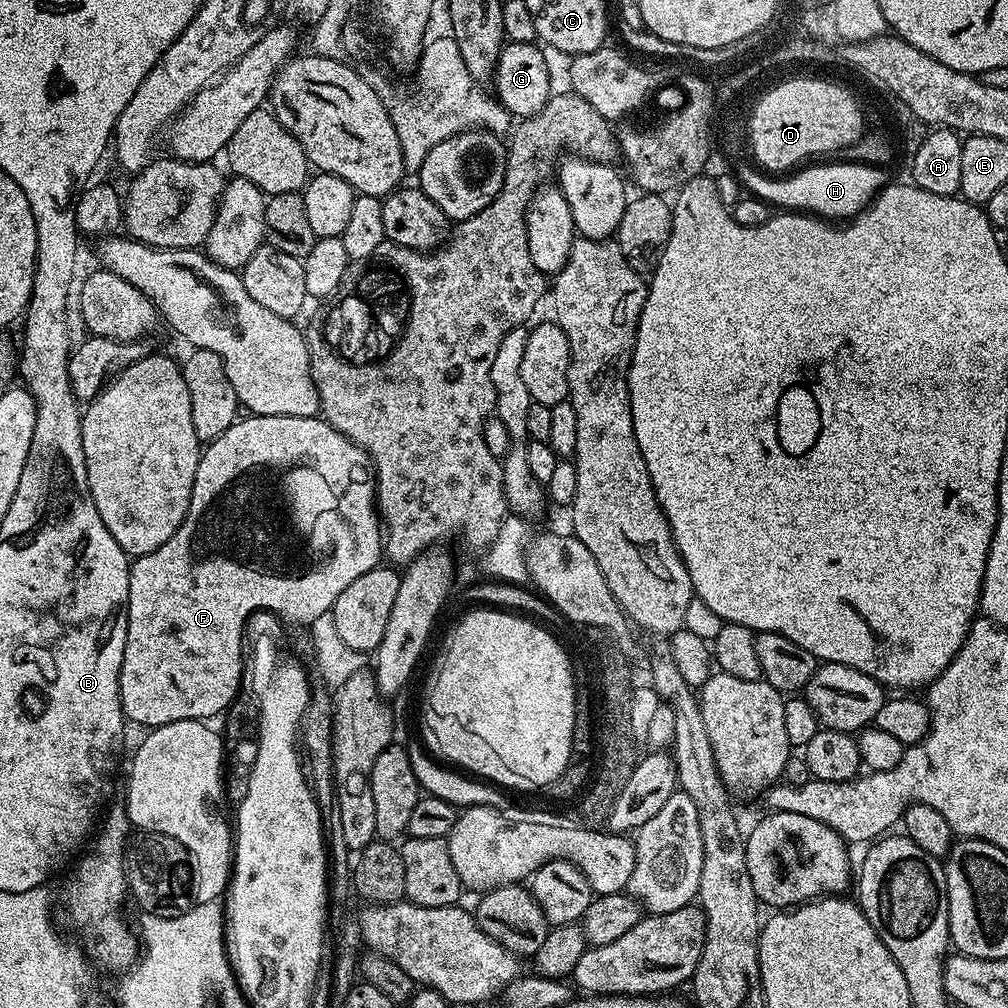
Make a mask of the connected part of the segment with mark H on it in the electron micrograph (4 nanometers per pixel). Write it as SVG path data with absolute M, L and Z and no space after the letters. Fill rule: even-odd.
M824 162L813 163L816 164L813 168L801 167L791 174L781 175L779 178L772 174L765 174L754 167L751 172L748 172L748 183L743 187L751 195L767 200L769 205L775 206L777 209L795 210L797 213L811 214L817 218L836 218L832 216L851 218L863 212L872 203L876 193L885 187L886 179L884 180L885 169L883 167L847 162L820 163Z

